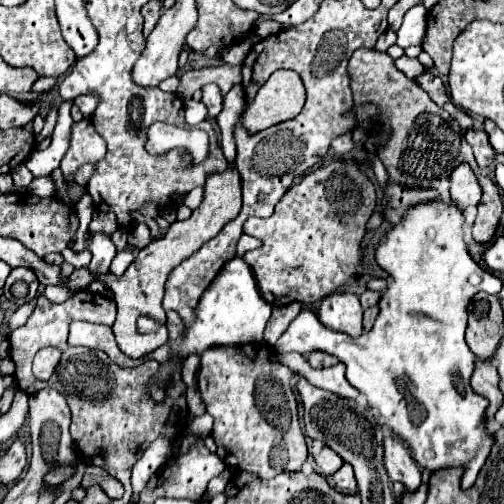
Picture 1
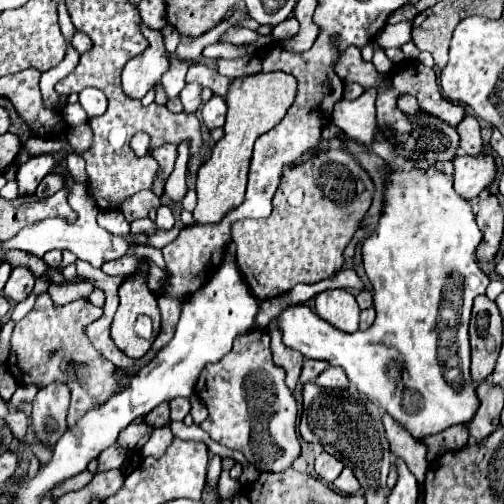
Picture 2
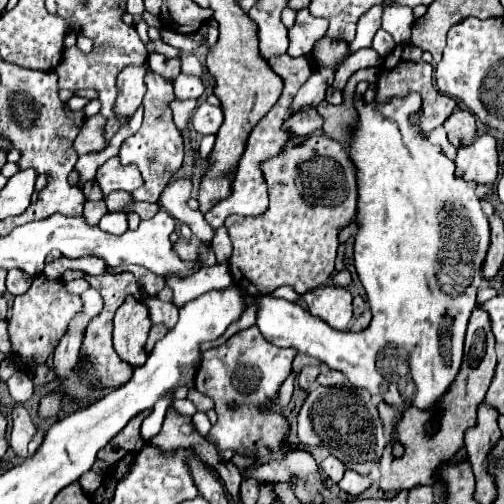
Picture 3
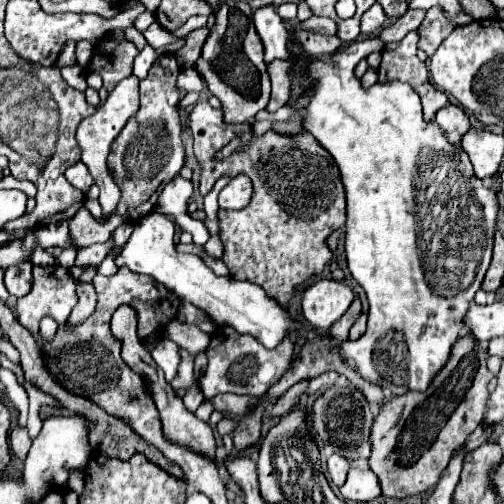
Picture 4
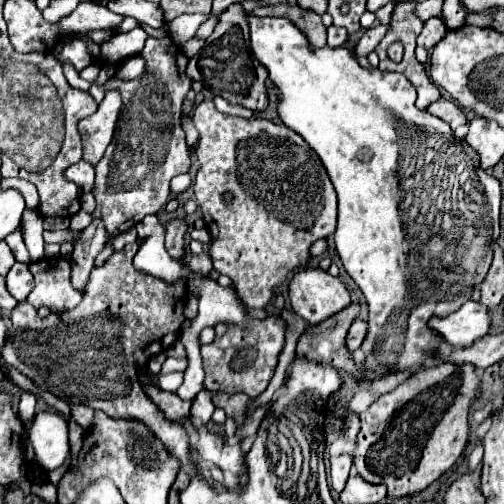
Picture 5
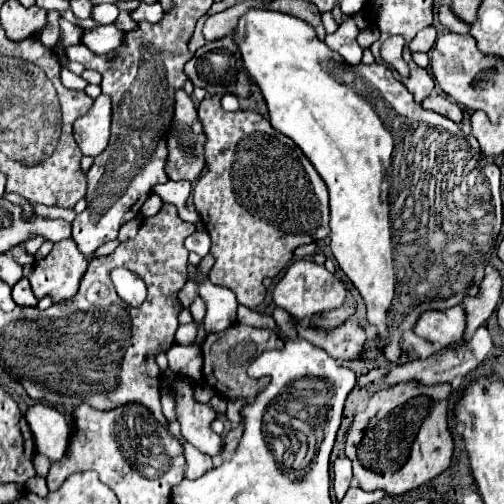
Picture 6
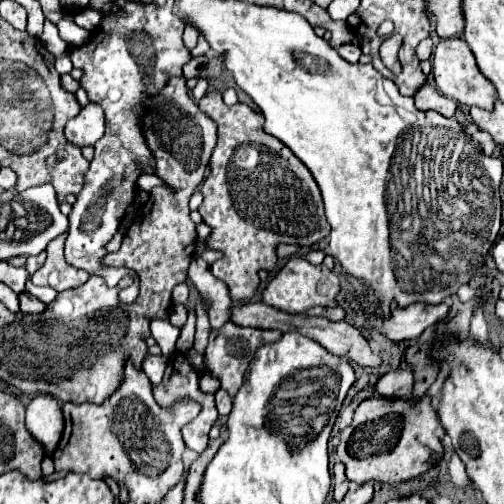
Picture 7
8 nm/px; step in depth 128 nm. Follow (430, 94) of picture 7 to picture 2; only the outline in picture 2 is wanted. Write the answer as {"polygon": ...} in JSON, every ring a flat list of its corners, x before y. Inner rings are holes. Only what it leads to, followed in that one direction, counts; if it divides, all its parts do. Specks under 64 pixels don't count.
{"polygon":[[466,116,458,124,458,134,460,134,460,146,468,156,480,156,484,150,484,142,480,138,480,124,474,116]]}

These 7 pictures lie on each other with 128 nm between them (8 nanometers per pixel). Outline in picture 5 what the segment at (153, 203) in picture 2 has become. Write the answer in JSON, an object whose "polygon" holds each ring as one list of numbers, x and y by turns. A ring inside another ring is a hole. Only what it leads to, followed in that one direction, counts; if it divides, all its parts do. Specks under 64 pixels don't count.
{"polygon":[[108,90,104,100,100,102,98,110,78,122,78,132,82,136,84,158,88,164,96,166,104,156,108,144,112,142,116,122,122,108,122,96,118,90],[96,218,88,228,84,228,82,238,74,246,72,254,72,286,84,294,90,270,94,266,94,258,106,246,106,228,104,220]]}

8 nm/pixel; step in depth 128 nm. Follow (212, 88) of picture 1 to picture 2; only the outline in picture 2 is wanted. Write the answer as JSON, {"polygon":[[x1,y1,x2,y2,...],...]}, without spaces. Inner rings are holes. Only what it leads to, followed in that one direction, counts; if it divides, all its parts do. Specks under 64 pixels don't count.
{"polygon":[[212,94,212,98,208,102,204,102,202,106,202,122,212,130,216,126,222,126,226,120,226,112,228,112,228,104,222,96]]}

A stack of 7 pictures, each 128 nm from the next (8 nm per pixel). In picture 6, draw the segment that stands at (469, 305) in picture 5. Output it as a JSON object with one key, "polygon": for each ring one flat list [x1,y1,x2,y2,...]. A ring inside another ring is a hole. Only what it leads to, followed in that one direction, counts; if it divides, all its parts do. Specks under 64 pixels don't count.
{"polygon":[[454,306,448,310,430,310,424,312,414,328,420,338,430,340,438,348,446,348,448,344,460,342,466,330,466,312,462,306]]}

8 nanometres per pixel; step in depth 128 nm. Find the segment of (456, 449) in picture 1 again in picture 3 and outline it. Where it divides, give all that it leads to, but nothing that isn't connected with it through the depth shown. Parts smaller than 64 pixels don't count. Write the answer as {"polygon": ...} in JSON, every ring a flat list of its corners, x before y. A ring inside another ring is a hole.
{"polygon":[[410,94,406,98,396,98,396,100,390,100,388,104,376,104,376,102,364,104,362,96,356,96,356,110,358,110,358,126,354,130,354,138,352,138,352,144,350,144,350,158,358,168,358,216,356,216,358,232,356,232,356,242,354,242,354,266,356,266,360,282,362,282,362,286,366,290,368,304,370,304,370,310,372,310,370,326,366,330,362,330,362,332,336,332,324,320,318,320,316,316,312,316,308,310,304,310,296,302,278,300,278,298,272,298,272,296,252,298,248,294,244,294,244,298,246,298,246,304,252,304,252,302,260,304,256,326,260,328,262,336,268,342,272,342,274,346,278,346,278,348,294,348,296,352,308,354,316,362,326,364,330,370,340,370,356,388,366,388,370,394,380,394,382,400,386,404,390,404,390,406,396,406,400,410,406,410,410,406,416,406,420,410,430,410,450,390,450,386,456,380,456,374,460,372,460,366,462,366,466,324,468,324,468,318,472,314,472,308,476,306,476,290,484,280,482,262,484,262,484,256,486,256,488,244,490,244,490,228,488,228,486,214,482,212,480,202,476,198,476,184,456,180,454,162,448,160,442,154,440,146,432,146,426,138,420,136,420,130,410,124,410,114,420,110,420,96,418,94]]}

